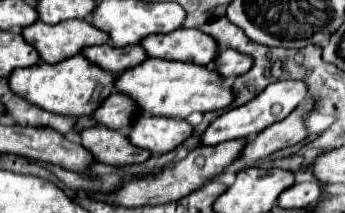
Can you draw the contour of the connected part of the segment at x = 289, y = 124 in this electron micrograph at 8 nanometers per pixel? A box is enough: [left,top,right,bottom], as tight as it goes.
[242,97,314,159]

